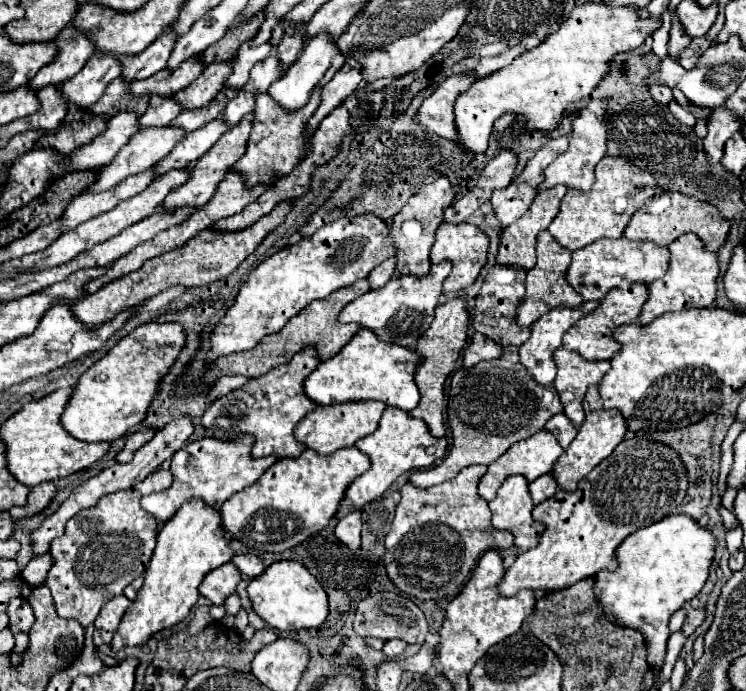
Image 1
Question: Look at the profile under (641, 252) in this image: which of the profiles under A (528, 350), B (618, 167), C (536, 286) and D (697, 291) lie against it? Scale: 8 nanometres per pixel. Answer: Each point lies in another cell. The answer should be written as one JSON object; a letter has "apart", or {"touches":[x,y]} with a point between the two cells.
{"A":{"touches":[593,299]},"B":{"touches":[597,239]},"C":{"touches":[570,283]},"D":{"touches":[667,268]}}

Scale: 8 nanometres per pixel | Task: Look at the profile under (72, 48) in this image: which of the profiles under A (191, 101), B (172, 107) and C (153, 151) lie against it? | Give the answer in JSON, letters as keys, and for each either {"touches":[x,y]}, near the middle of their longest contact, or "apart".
{"A":"apart","B":"apart","C":"apart"}

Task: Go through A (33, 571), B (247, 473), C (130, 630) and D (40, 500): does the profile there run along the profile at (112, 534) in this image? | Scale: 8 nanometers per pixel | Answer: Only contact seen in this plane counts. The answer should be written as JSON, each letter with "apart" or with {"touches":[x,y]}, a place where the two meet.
{"A":{"touches":[50,567]},"B":{"touches":[151,493]},"C":{"touches":[154,550]},"D":"apart"}

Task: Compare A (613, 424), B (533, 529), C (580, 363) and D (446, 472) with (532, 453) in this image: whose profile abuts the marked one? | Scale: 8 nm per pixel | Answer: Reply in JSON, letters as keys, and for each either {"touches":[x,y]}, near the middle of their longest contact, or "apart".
{"A":{"touches":[558,459]},"B":{"touches":[505,480]},"C":"apart","D":{"touches":[513,444]}}

